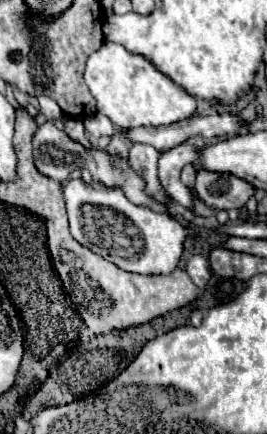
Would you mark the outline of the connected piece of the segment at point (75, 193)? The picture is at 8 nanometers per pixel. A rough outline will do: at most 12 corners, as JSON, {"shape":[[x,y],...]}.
{"shape":[[70,179],[72,237],[130,273],[172,273],[196,235],[120,187]]}

